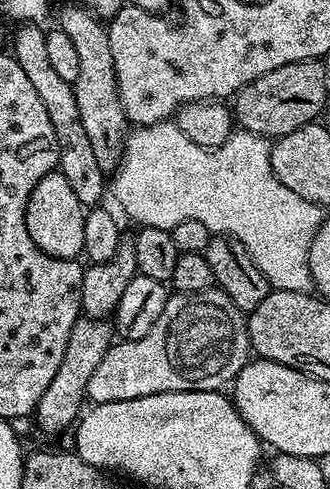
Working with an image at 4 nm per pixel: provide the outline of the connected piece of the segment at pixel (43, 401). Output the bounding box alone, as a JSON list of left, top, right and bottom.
[32,316,116,434]

